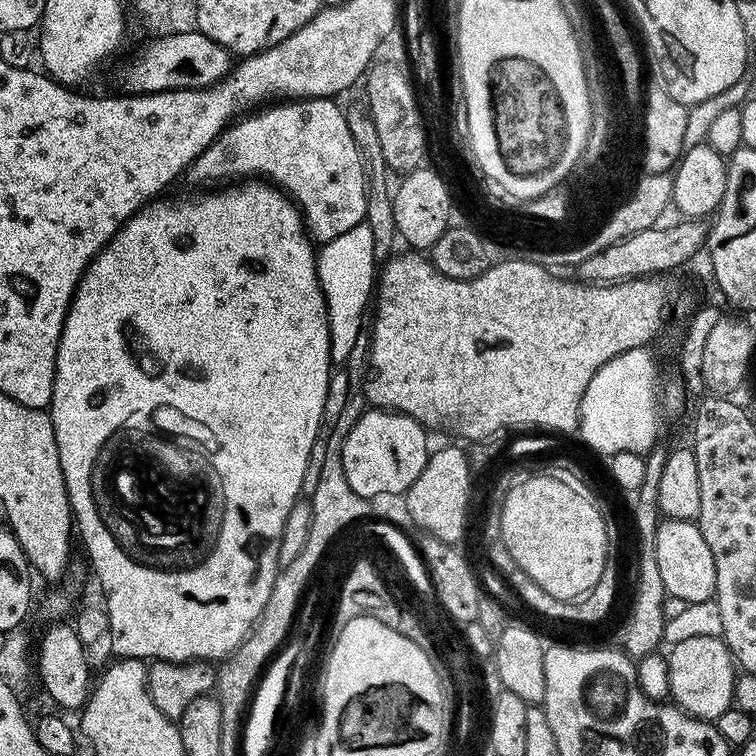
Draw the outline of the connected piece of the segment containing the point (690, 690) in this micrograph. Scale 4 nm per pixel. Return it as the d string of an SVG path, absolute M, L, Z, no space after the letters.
M696 637L671 645L667 653L671 703L700 720L715 722L735 701L738 665L721 637Z

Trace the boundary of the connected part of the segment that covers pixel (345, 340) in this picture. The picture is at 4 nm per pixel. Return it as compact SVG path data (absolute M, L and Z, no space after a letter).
M368 222L360 223L325 243L316 260L318 286L324 291L328 307L328 329L333 361L344 362L350 356L354 342L362 331L364 307L374 296L374 281L378 276L376 264L376 236Z

